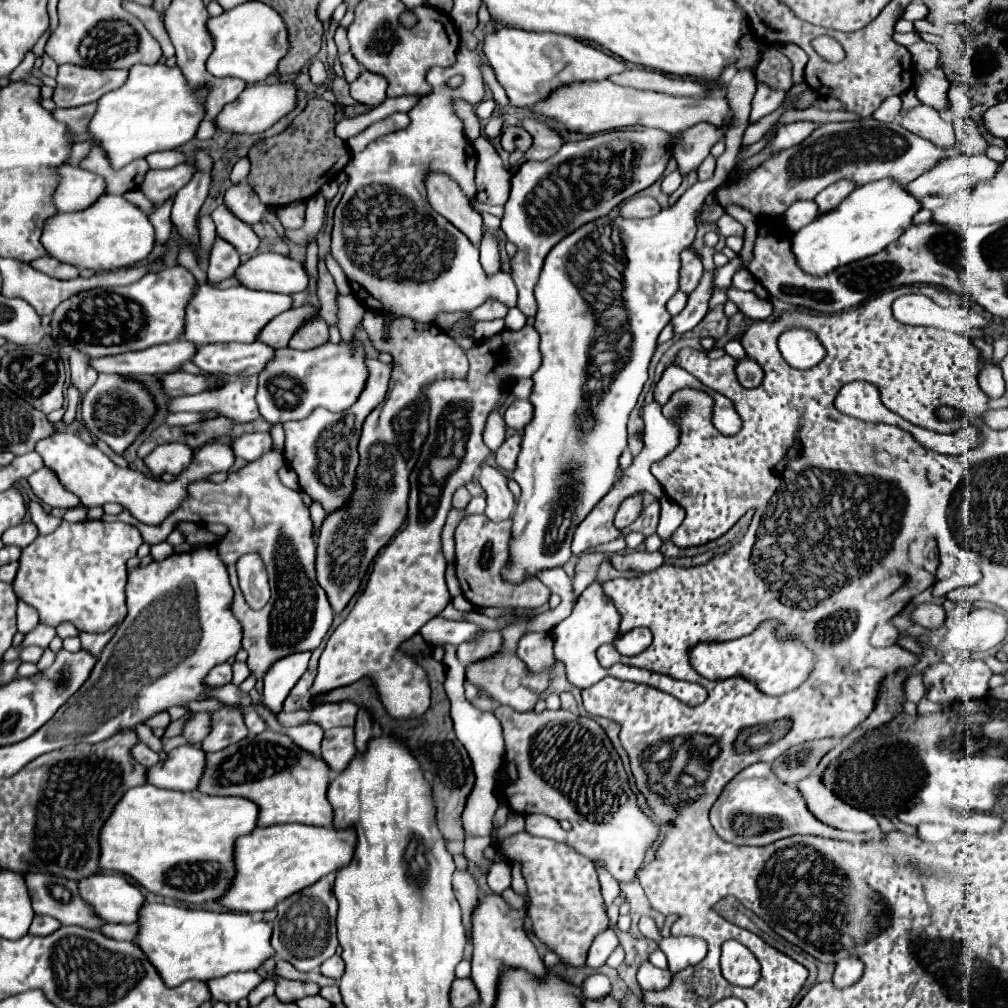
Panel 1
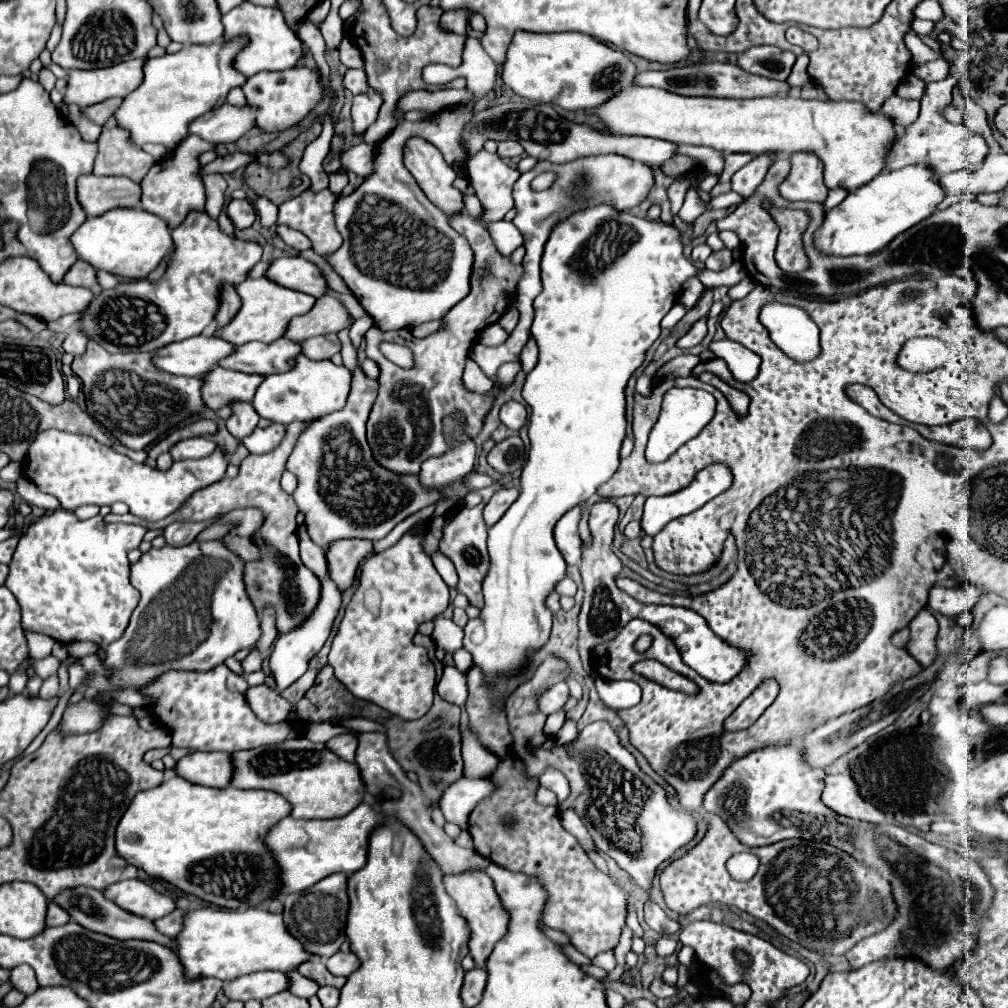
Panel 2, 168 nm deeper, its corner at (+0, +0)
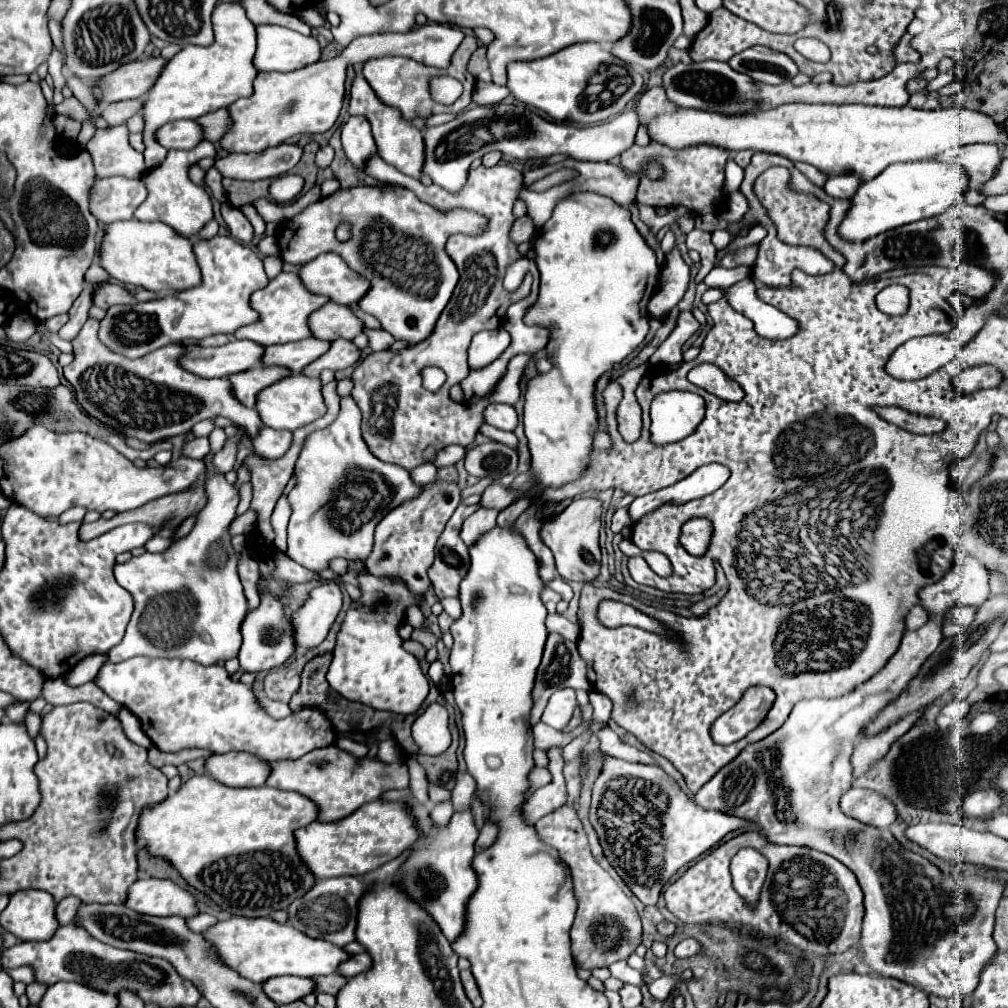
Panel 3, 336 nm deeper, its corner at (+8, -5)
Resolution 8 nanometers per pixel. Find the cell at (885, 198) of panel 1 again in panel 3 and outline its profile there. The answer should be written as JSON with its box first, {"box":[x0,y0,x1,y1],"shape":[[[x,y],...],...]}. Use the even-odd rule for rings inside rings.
{"box":[838,161,968,241],"shape":[[[942,161],[894,163],[874,179],[860,185],[852,197],[852,207],[838,231],[848,241],[864,241],[888,229],[944,213],[948,207],[958,203],[966,189],[968,173],[958,165]]]}

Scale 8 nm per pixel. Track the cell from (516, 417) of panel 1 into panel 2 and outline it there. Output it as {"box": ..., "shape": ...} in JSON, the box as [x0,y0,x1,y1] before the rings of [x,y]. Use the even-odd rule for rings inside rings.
{"box":[500,402,528,430],"shape":[[[506,402],[502,408],[500,408],[500,420],[510,428],[510,430],[520,430],[526,420],[528,420],[528,412],[526,412],[526,406],[520,404],[520,402]]]}

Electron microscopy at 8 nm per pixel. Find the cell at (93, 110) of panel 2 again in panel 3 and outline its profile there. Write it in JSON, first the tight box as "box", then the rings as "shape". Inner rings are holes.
{"box":[102,99,144,125],"shape":[[[144,99],[118,101],[118,103],[110,103],[110,105],[102,111],[102,117],[104,117],[110,125],[122,125],[126,119],[130,119],[130,117],[136,115],[136,113],[140,113],[142,107],[144,107]]]}

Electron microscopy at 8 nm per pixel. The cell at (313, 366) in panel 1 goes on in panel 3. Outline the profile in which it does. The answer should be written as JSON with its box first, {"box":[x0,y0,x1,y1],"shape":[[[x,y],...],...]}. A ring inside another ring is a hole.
{"box":[256,373,326,431],"shape":[[[302,373],[286,377],[286,381],[278,381],[278,385],[270,385],[270,389],[262,391],[256,401],[256,409],[262,417],[262,423],[272,429],[288,429],[294,431],[302,425],[308,425],[322,417],[326,413],[324,397],[322,397],[322,385],[320,381],[314,381]]]}

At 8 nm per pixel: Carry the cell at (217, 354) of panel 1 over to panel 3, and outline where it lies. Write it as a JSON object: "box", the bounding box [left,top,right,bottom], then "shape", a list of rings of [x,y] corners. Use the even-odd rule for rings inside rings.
{"box":[262,337,330,373],"shape":[[[316,337],[284,343],[284,345],[272,345],[266,347],[262,365],[286,365],[290,371],[300,373],[306,365],[322,357],[328,349],[330,349],[330,341],[316,339]]]}

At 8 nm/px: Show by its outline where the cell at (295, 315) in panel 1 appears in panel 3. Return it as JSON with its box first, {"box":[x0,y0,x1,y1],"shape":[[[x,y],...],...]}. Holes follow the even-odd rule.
{"box":[310,301,364,341],"shape":[[[330,301],[322,309],[318,309],[318,313],[310,315],[310,329],[314,329],[314,337],[322,337],[328,341],[334,341],[338,337],[354,339],[364,331],[364,323],[348,305]]]}

